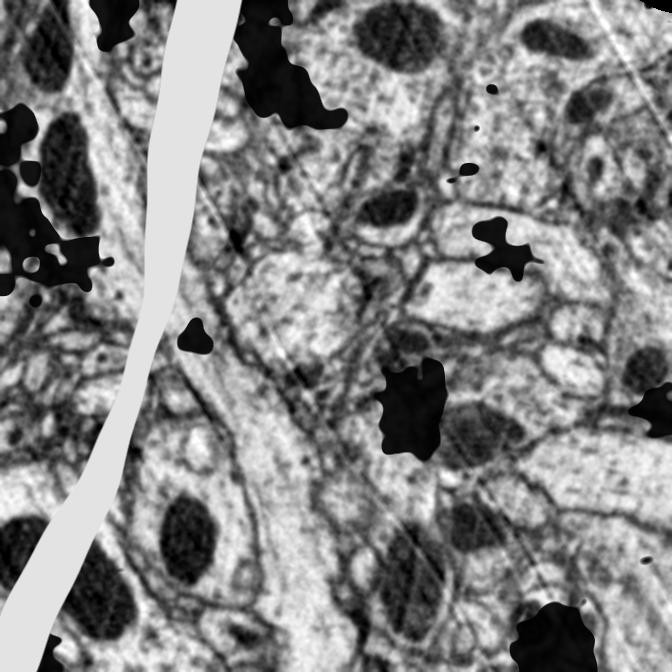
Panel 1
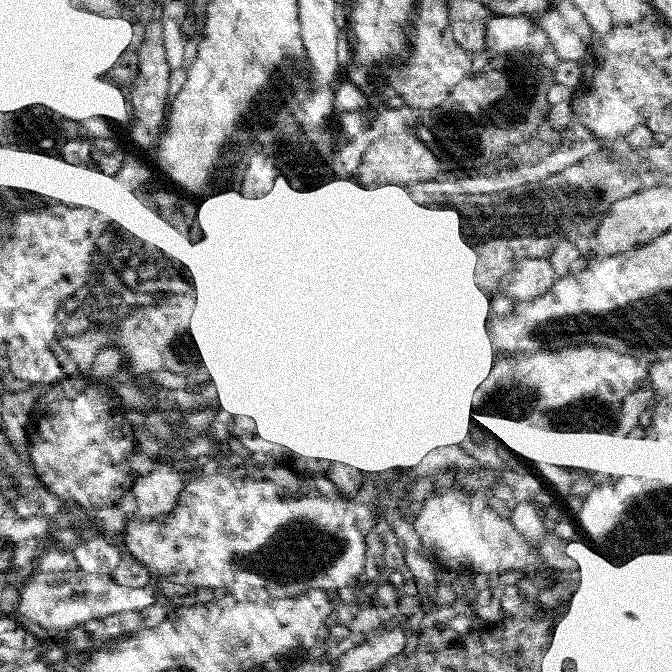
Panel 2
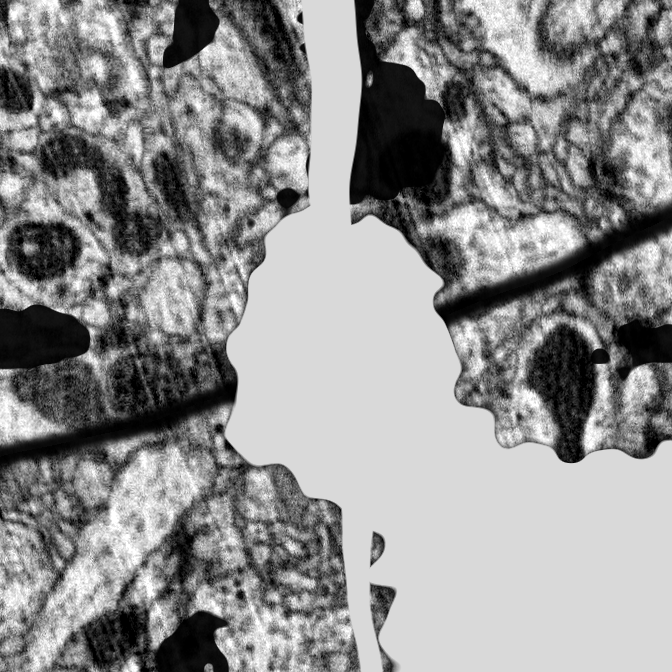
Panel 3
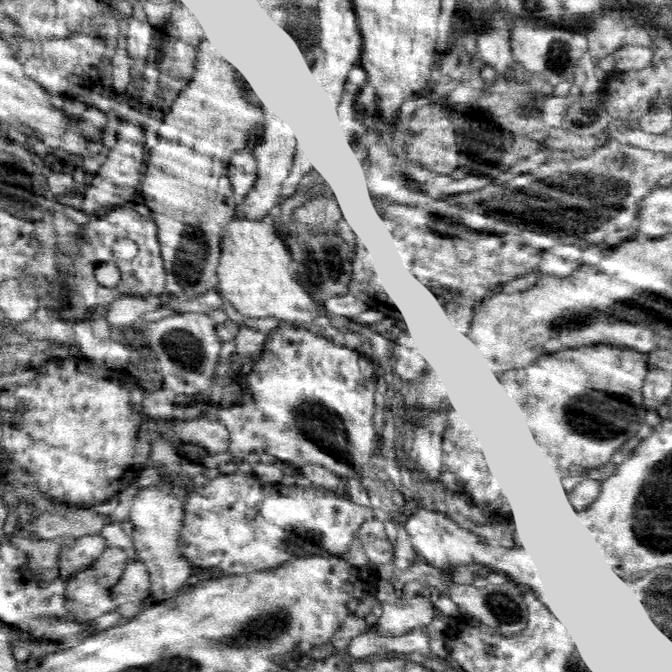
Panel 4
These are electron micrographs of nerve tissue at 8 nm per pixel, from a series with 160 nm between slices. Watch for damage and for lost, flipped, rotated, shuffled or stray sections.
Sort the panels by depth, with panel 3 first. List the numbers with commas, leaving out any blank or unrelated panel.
3, 2, 4, 1

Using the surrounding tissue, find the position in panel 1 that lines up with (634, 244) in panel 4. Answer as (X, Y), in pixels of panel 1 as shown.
(351, 633)

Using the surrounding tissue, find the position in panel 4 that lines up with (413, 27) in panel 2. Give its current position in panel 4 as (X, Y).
(432, 17)

